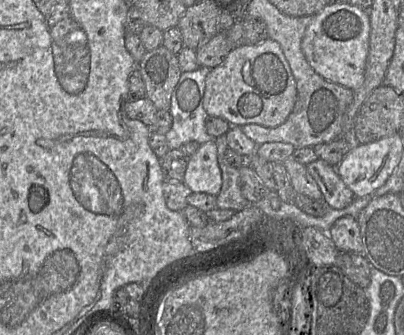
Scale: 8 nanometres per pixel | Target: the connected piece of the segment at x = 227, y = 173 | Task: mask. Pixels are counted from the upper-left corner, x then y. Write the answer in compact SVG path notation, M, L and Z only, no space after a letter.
M222 135L214 139L217 145L218 163L222 174L222 186L217 195L216 207L240 211L250 205L243 196L240 188L239 168L229 166L224 160L224 153L229 148L226 136Z

